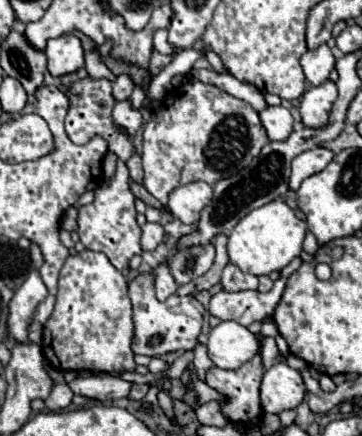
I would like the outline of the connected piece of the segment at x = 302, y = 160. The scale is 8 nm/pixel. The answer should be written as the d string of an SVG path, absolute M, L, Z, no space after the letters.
M322 146L306 150L300 156L296 156L294 162L292 162L292 174L290 174L290 180L288 180L290 190L298 190L304 178L308 178L316 172L322 172L332 162L332 158L334 158L334 152L330 152Z

